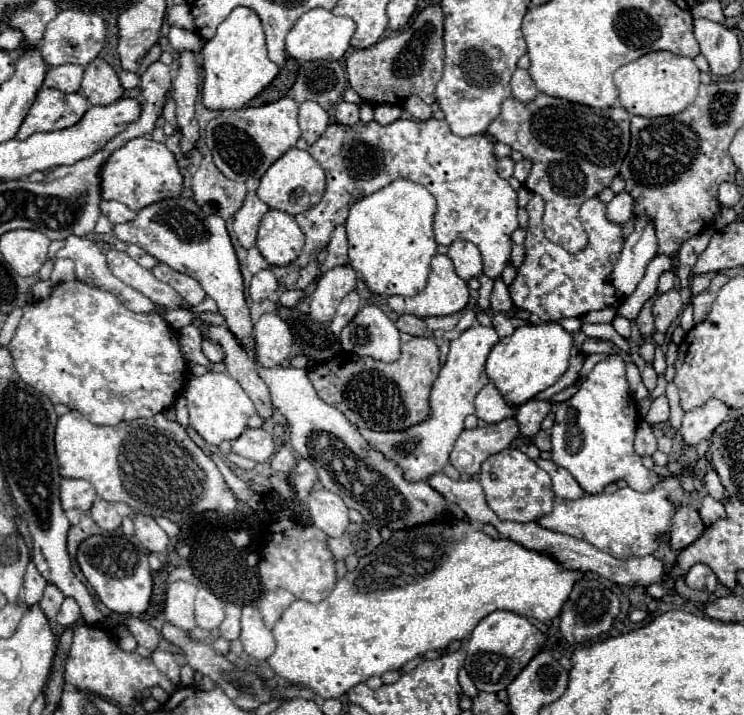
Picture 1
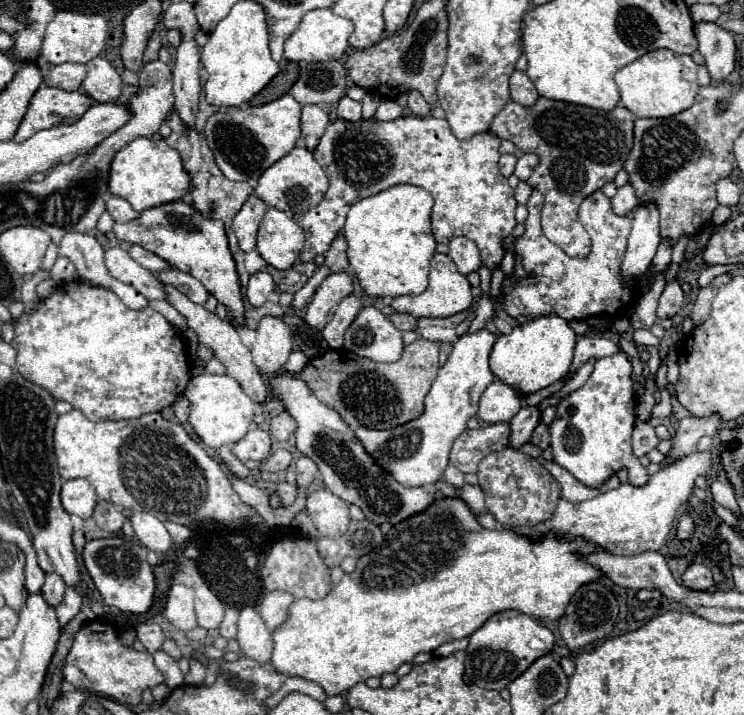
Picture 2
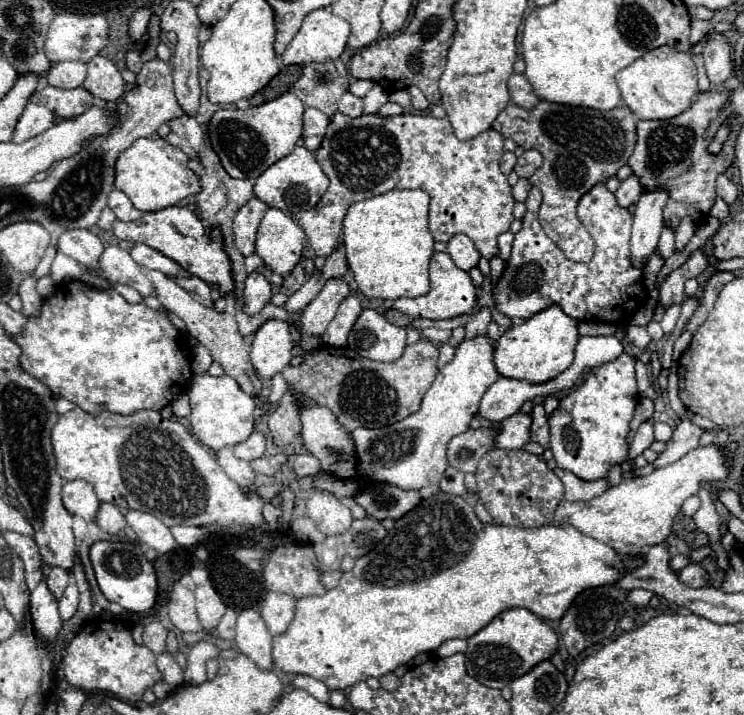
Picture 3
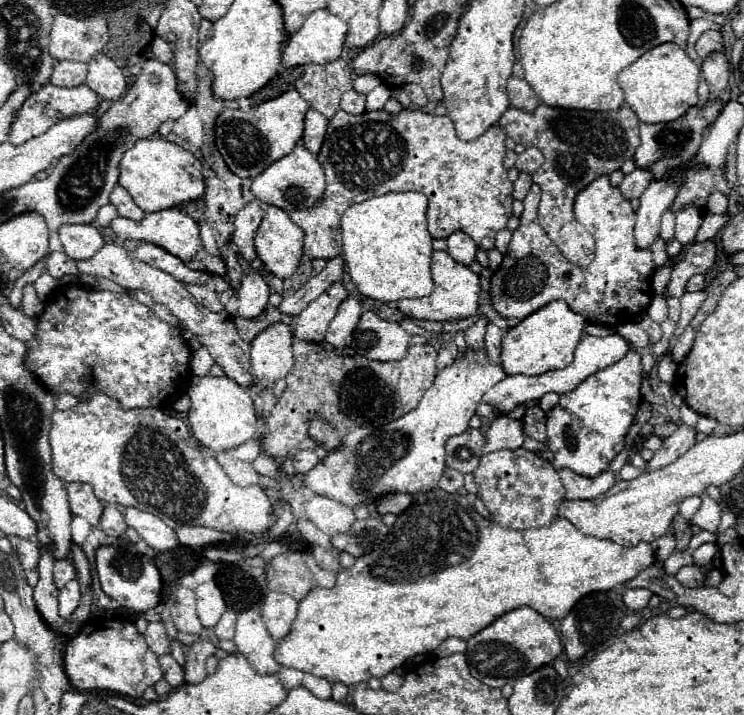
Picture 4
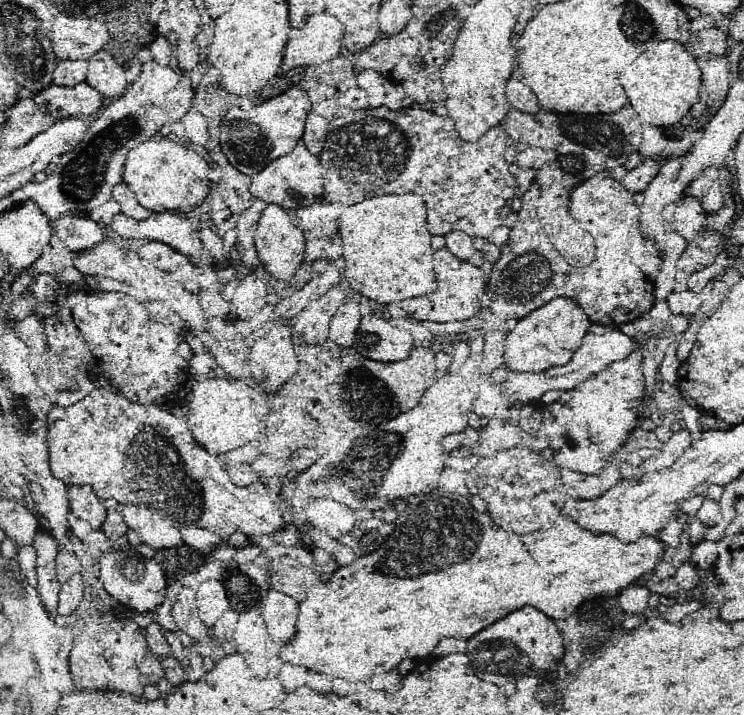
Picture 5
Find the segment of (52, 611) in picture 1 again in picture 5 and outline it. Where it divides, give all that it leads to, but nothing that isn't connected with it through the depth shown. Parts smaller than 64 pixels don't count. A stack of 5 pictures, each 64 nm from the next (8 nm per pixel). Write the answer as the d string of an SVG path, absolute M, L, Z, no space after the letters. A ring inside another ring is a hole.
M62 550L62 552L56 556L56 566L54 566L54 568L56 568L56 578L58 578L60 584L80 572L78 560L76 560L68 550Z

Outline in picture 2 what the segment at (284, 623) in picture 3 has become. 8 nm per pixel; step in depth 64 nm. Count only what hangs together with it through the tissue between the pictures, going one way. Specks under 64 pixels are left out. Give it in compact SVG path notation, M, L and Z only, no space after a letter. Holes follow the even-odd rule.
M268 592L262 602L260 602L260 616L264 620L264 624L270 628L270 630L276 630L284 620L286 620L286 614L288 614L288 606L294 602L294 596L288 594L288 592Z

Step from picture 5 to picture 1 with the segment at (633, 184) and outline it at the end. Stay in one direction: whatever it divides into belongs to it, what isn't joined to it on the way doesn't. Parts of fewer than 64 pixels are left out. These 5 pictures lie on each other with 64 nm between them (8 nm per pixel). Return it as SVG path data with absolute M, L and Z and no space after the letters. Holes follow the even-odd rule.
M620 192L614 196L614 200L608 204L606 208L606 216L608 220L612 220L614 224L624 224L632 218L632 198L628 192Z

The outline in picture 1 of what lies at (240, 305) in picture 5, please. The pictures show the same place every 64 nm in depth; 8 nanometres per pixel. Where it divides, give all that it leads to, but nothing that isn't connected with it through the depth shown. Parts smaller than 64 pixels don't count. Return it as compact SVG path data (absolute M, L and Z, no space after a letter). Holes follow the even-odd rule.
M270 268L254 274L252 278L252 284L250 284L250 298L254 302L260 302L264 298L268 298L274 290L278 288L278 280L274 276L274 272Z

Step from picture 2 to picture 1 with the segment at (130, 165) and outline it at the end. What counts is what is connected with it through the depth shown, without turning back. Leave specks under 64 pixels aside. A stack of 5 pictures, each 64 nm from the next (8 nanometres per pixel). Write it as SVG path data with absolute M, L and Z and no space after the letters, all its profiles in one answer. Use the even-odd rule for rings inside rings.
M146 136L126 142L122 148L114 150L100 170L100 192L104 200L120 200L134 212L154 204L162 198L172 198L182 192L182 174L178 172L174 154L160 142Z

